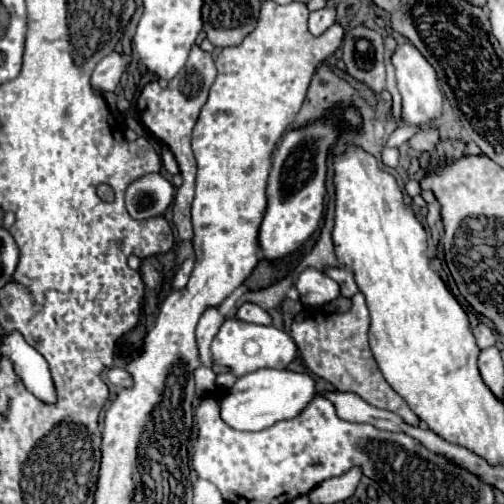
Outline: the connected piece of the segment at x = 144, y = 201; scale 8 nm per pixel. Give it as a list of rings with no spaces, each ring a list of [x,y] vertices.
[[[147,173],[129,183],[125,191],[125,209],[137,221],[161,217],[173,203],[173,195],[175,187],[163,173]]]

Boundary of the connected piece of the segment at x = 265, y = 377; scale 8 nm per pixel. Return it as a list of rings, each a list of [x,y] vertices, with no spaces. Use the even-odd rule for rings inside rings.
[[[259,369],[239,377],[231,389],[219,391],[219,411],[223,421],[237,431],[261,431],[277,421],[299,415],[315,397],[315,393],[315,381],[307,373],[295,373],[287,369]]]

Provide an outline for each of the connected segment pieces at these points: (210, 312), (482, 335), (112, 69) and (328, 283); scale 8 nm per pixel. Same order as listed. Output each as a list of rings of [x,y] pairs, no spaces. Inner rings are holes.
[[[217,307],[205,309],[203,317],[199,319],[199,325],[197,325],[197,343],[199,343],[201,363],[205,367],[213,365],[213,359],[211,359],[211,353],[209,353],[209,345],[211,345],[213,337],[217,335],[217,331],[219,331],[219,327],[221,327],[223,321],[225,321],[225,317],[221,315],[221,311]]]
[[[479,323],[479,325],[473,329],[473,335],[475,335],[475,339],[477,339],[477,345],[479,345],[481,349],[495,345],[495,337],[493,337],[491,329],[489,329],[489,327],[485,327],[483,323]]]
[[[109,53],[107,57],[103,57],[93,75],[91,75],[91,85],[93,85],[93,91],[99,93],[99,91],[113,91],[125,71],[125,65],[129,63],[127,57],[119,55],[119,53]]]
[[[311,267],[297,277],[295,287],[303,305],[327,305],[339,297],[339,285],[323,271]]]

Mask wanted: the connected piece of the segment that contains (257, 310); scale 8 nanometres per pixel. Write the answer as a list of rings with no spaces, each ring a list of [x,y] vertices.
[[[243,303],[237,313],[235,313],[235,319],[239,321],[247,321],[247,323],[257,323],[257,325],[269,325],[271,323],[271,317],[265,309],[261,309],[259,305],[253,305],[253,303]]]

